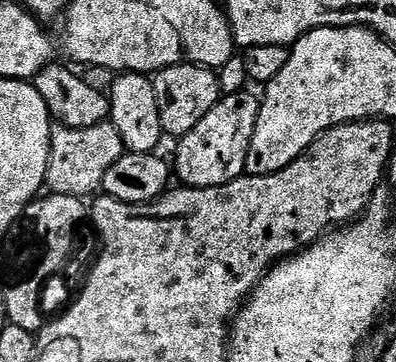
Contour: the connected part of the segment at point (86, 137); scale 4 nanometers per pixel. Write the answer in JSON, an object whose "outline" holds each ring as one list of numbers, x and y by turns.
{"outline":[[103,123,87,129,69,129,55,124,50,131,50,158,45,188,51,194,89,198,101,190,104,175,108,175,108,167,112,167,112,163,116,163,116,159,120,159,125,152,127,148,120,139,120,131,116,131,112,124]]}

